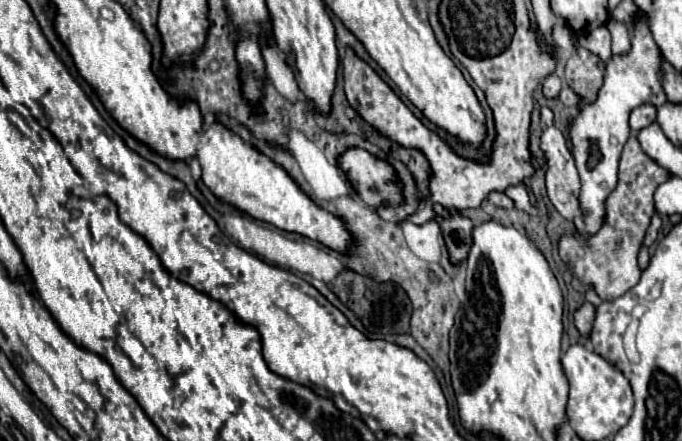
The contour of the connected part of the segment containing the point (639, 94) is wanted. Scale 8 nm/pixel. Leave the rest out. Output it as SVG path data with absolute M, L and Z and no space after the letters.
M640 14L634 20L634 30L630 34L630 50L626 54L612 54L604 68L604 84L600 88L598 100L580 108L578 116L570 126L570 142L572 156L576 160L576 168L580 172L582 190L580 204L586 214L586 236L592 236L600 230L604 214L606 214L606 198L616 188L618 182L618 160L622 146L626 144L628 134L628 116L632 108L640 104L662 106L666 102L666 94L662 88L662 54L650 34L648 16Z

